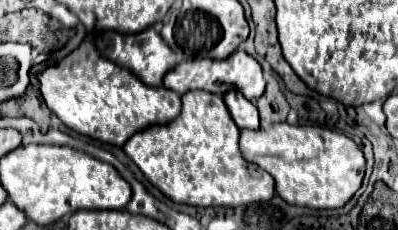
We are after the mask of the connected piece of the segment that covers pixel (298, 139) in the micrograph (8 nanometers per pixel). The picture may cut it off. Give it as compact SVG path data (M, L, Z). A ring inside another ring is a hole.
M273 124L267 130L241 130L239 146L243 158L255 162L275 180L277 194L295 206L315 210L341 208L361 186L365 158L357 144L345 134L320 125Z

